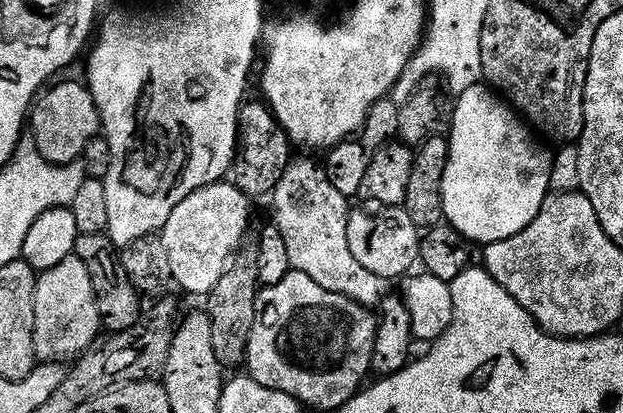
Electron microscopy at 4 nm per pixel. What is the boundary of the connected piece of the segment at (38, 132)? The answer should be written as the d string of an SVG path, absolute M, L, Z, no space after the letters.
M85 82L57 83L43 90L40 98L33 104L28 127L29 130L34 130L34 144L44 158L58 167L65 167L67 163L79 162L88 141L99 138L102 118L98 116L96 101Z

